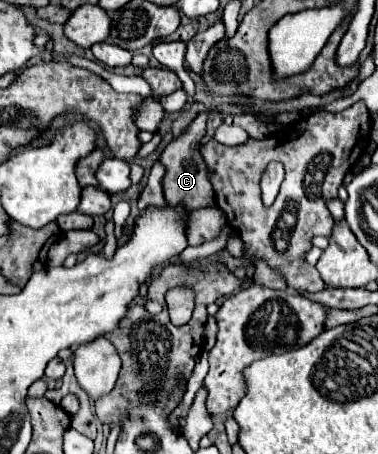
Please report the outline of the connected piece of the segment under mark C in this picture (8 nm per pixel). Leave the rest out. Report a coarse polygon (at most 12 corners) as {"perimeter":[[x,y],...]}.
{"perimeter":[[201,113],[159,157],[169,205],[215,203],[199,155]]}

